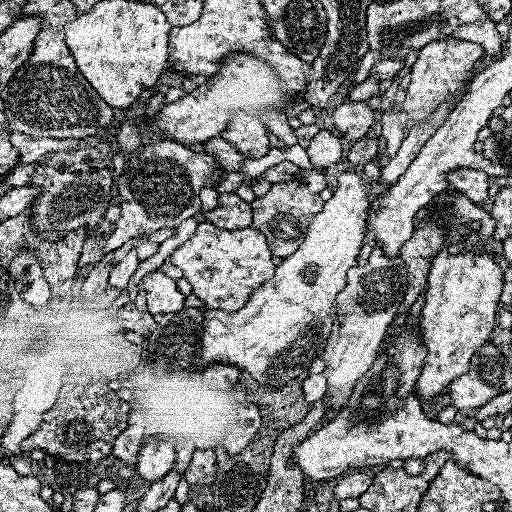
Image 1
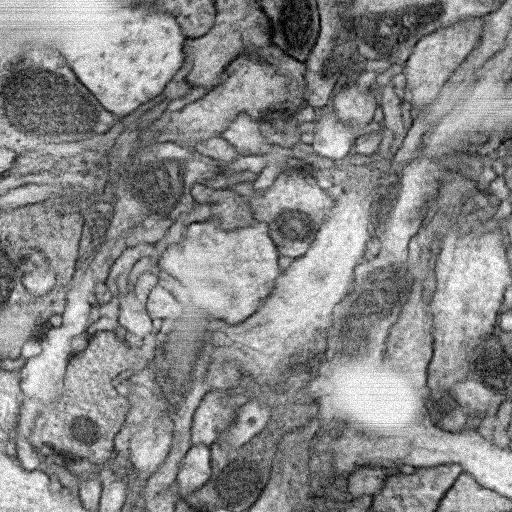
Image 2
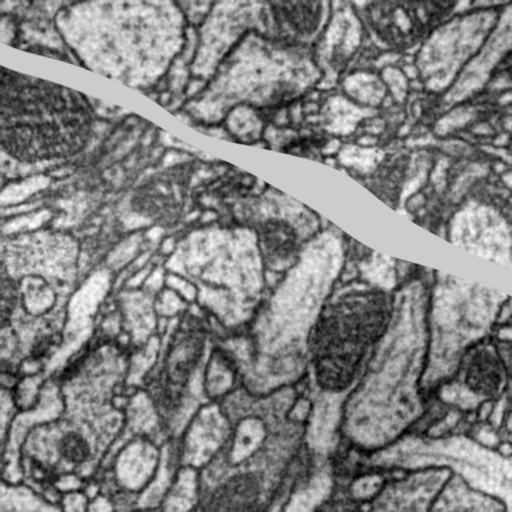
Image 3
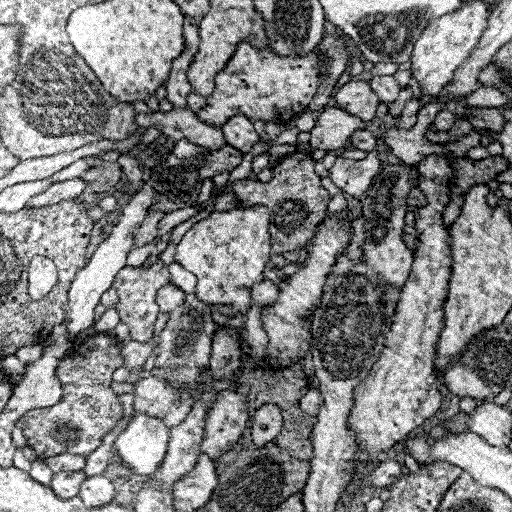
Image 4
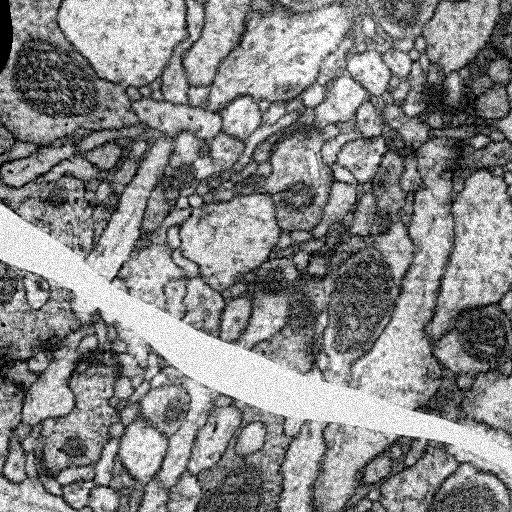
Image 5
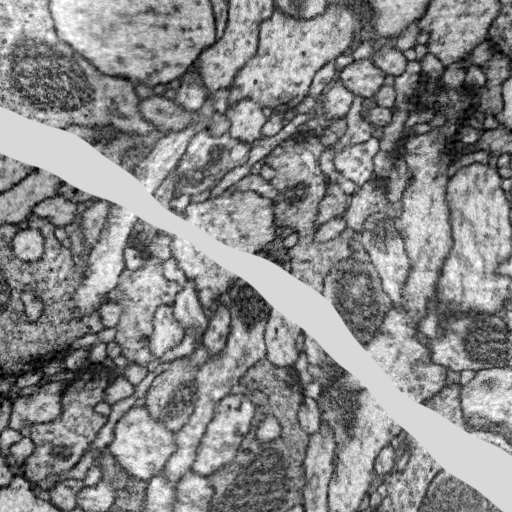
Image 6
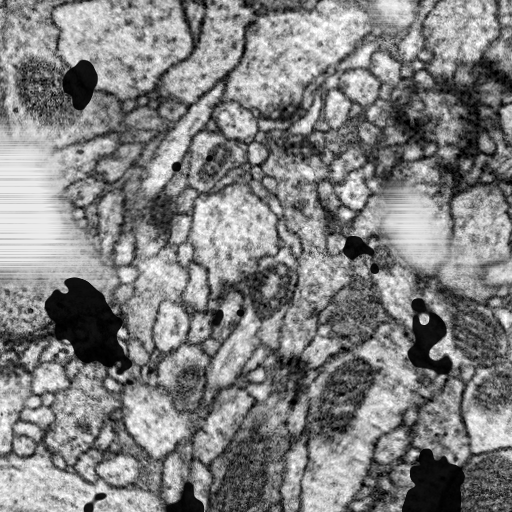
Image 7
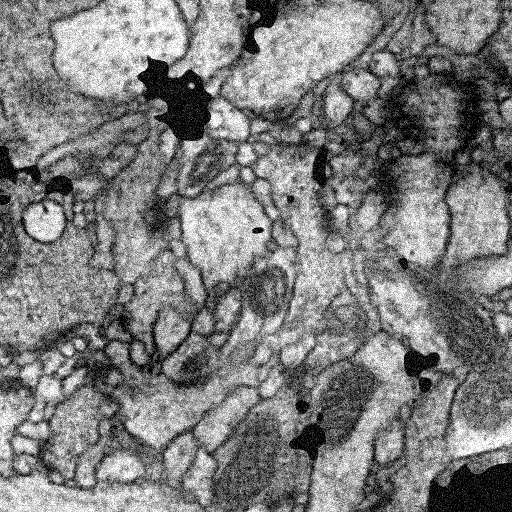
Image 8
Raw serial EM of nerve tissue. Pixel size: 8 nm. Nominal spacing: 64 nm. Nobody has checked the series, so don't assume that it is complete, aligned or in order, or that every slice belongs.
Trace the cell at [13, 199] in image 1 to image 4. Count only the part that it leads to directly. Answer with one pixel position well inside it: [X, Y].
[73, 189]

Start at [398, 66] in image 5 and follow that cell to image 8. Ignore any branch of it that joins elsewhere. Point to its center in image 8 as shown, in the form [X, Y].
[384, 64]

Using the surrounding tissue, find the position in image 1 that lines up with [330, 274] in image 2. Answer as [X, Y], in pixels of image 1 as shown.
[319, 274]

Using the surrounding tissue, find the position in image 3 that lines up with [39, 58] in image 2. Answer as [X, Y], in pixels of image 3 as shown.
[43, 38]

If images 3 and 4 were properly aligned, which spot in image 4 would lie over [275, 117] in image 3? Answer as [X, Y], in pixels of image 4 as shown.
[272, 131]

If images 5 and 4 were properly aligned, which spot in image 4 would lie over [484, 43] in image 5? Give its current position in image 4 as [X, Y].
[472, 52]

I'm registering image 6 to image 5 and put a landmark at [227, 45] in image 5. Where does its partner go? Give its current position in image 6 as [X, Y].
[244, 52]

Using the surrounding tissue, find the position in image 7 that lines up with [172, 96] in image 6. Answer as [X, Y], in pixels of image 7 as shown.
[157, 106]

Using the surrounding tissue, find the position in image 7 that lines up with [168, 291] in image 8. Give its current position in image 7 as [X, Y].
[170, 289]

